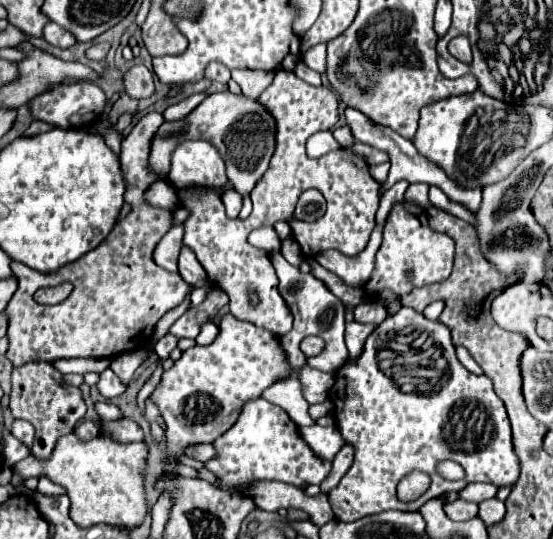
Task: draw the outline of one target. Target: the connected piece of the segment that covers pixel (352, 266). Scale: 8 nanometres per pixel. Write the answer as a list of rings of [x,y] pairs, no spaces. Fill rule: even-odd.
[[[376,224],[366,249],[356,257],[346,257],[340,251],[324,251],[316,257],[316,261],[328,271],[336,273],[346,285],[362,287],[362,283],[368,281],[368,275],[372,273],[375,255],[382,243],[382,232],[383,226]]]

